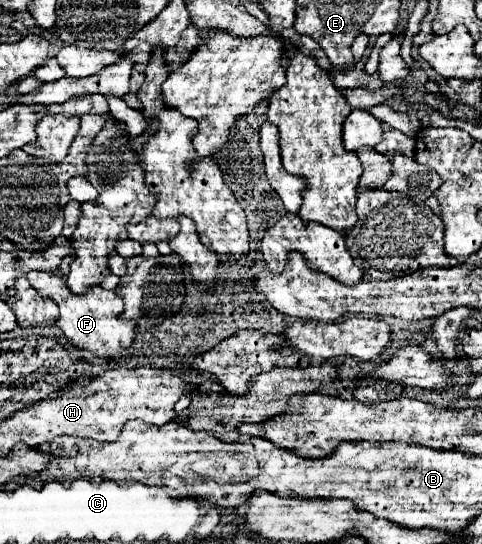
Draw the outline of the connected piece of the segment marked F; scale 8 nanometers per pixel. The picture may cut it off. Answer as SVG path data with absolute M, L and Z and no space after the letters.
M27 272L27 280L33 288L37 288L43 296L49 296L59 306L59 320L57 326L63 330L67 340L77 348L87 348L97 356L117 360L121 356L129 356L129 346L135 336L135 324L121 322L119 314L123 312L123 300L113 292L105 290L103 286L91 286L87 294L71 294L69 286L65 284L65 276L61 272L43 274L43 272Z

